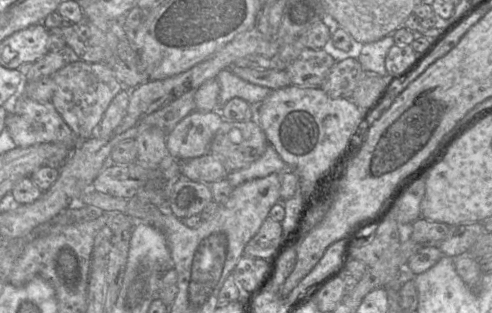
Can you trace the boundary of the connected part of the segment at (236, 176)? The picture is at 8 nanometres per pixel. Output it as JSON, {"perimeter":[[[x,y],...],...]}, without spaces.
{"perimeter":[[[268,144],[264,153],[256,161],[249,166],[228,172],[226,180],[236,187],[244,182],[266,177],[272,173],[283,173],[286,171],[287,165],[275,151],[275,149]]]}

